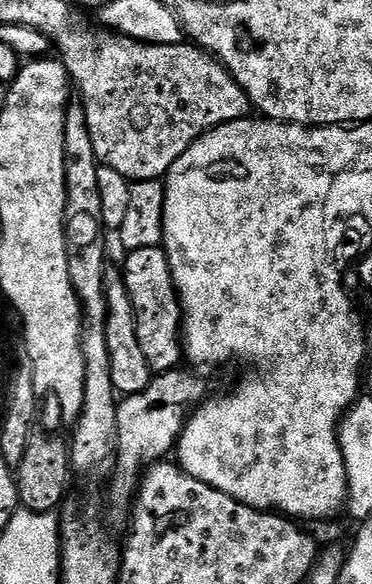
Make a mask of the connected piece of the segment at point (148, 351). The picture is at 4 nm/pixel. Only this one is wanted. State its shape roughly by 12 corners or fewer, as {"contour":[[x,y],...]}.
{"contour":[[164,247],[125,257],[139,346],[154,373],[183,360],[181,297]]}

